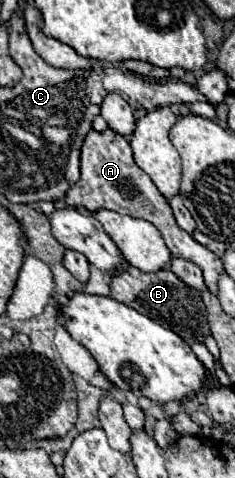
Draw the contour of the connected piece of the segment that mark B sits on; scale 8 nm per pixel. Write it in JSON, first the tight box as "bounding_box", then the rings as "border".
{"bounding_box":[110,264,210,344],"border":[[[128,264],[128,270],[116,270],[110,276],[110,290],[112,298],[138,310],[140,314],[156,320],[160,326],[174,330],[182,340],[192,344],[194,340],[202,342],[204,336],[210,334],[206,322],[206,308],[202,304],[200,292],[188,288],[174,272],[160,270],[160,272],[140,272],[138,268]]]}

